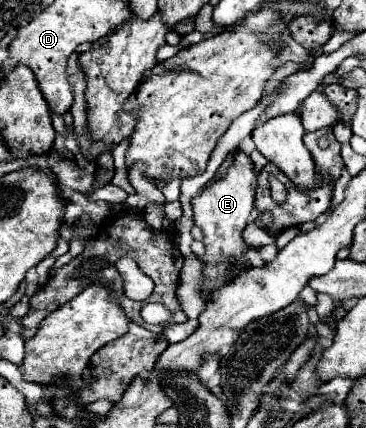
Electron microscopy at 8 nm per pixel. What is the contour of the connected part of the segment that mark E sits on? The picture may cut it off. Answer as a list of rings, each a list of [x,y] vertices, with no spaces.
[[[239,152],[227,170],[227,176],[207,184],[199,192],[199,196],[193,198],[195,224],[203,230],[203,244],[205,244],[203,258],[197,256],[197,260],[203,262],[201,292],[205,298],[209,298],[209,292],[213,292],[213,288],[221,288],[223,284],[227,284],[235,278],[235,274],[231,274],[231,270],[249,268],[249,260],[245,258],[245,252],[251,250],[251,246],[245,244],[241,234],[253,216],[255,184],[257,184],[257,172],[251,164],[251,158],[243,152]]]

